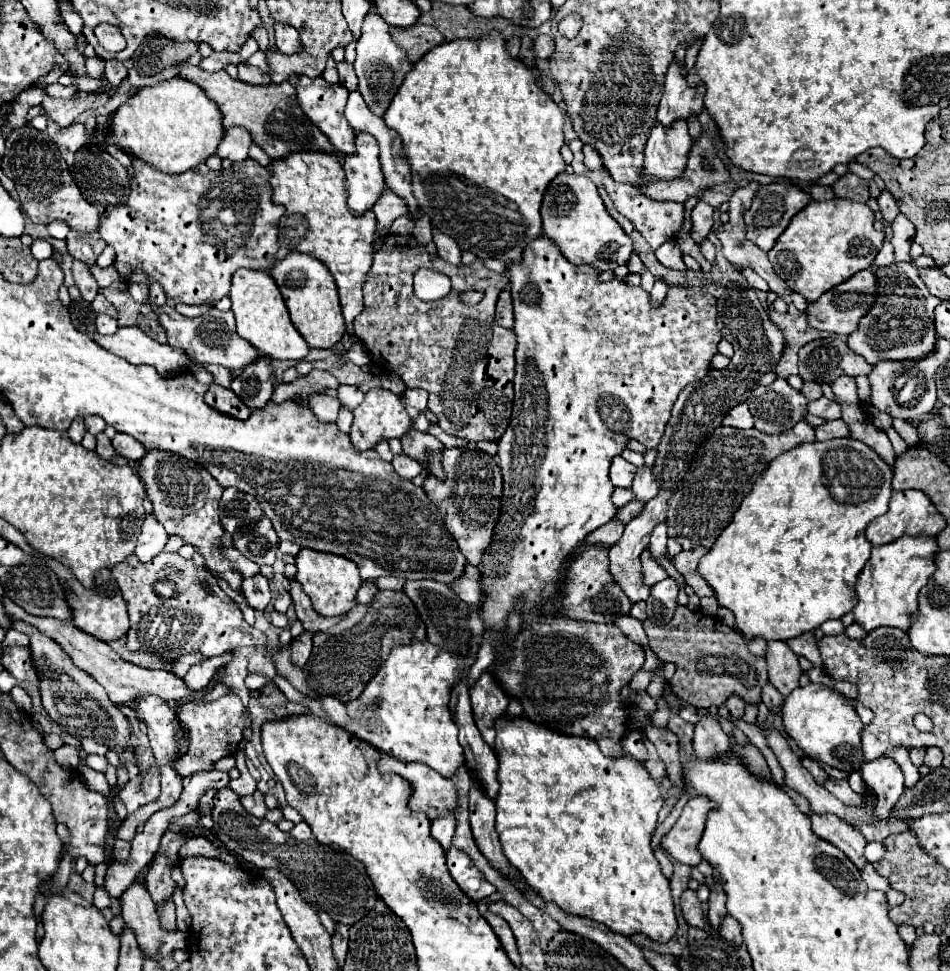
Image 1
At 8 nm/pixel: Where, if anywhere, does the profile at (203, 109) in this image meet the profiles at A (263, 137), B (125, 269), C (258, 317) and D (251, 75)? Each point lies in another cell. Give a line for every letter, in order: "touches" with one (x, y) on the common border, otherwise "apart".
A: touches (207, 96)
B: touches (162, 170)
C: apart
D: apart

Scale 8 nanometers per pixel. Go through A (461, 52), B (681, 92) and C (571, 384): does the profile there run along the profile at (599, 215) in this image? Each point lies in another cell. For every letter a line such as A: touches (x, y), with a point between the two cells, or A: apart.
A: touches (542, 200)
B: apart
C: touches (565, 256)

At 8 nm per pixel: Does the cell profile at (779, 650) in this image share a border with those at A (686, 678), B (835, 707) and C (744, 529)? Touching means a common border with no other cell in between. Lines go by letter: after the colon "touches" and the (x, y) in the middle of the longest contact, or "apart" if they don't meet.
A: touches (766, 669)
B: touches (791, 692)
C: touches (777, 640)

